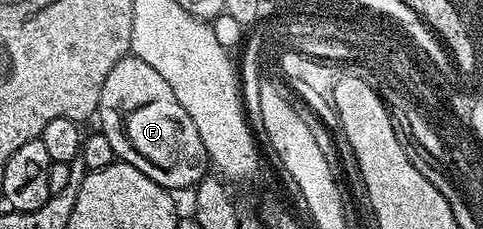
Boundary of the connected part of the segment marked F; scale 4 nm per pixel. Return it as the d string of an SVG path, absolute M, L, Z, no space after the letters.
M134 54L124 56L121 62L117 62L117 66L113 66L113 70L109 70L109 78L105 78L105 86L101 86L98 120L98 127L105 138L109 138L116 157L124 164L137 166L141 174L153 178L153 182L161 187L168 190L191 190L208 175L207 151L201 142L201 134L197 134L197 126L193 126L193 118L185 114L185 106L177 102L177 94L173 94L169 82L165 82L165 78L161 78L161 74L157 74L149 62L141 62Z

